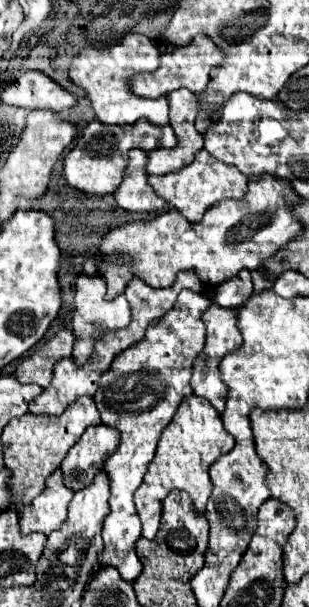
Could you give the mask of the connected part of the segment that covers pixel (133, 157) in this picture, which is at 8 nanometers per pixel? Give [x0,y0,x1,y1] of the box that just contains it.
[114,150,164,212]

